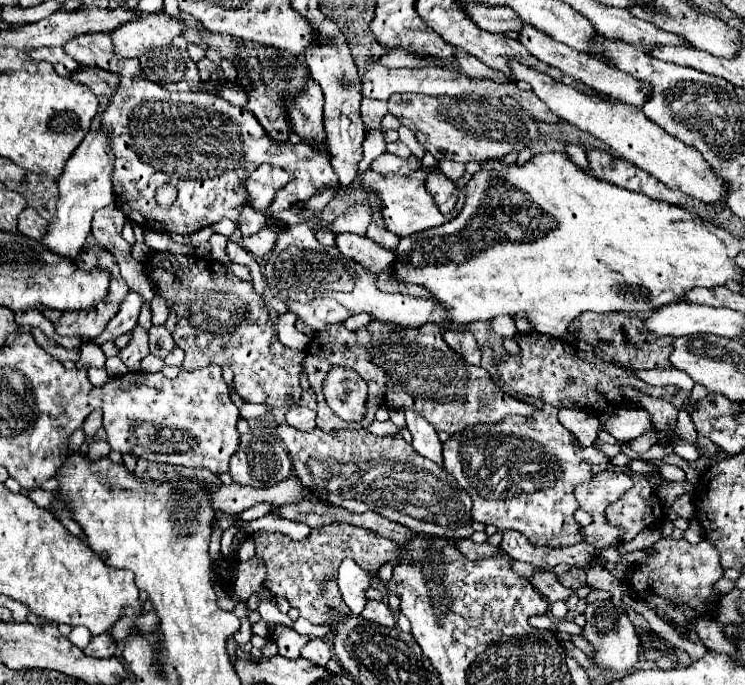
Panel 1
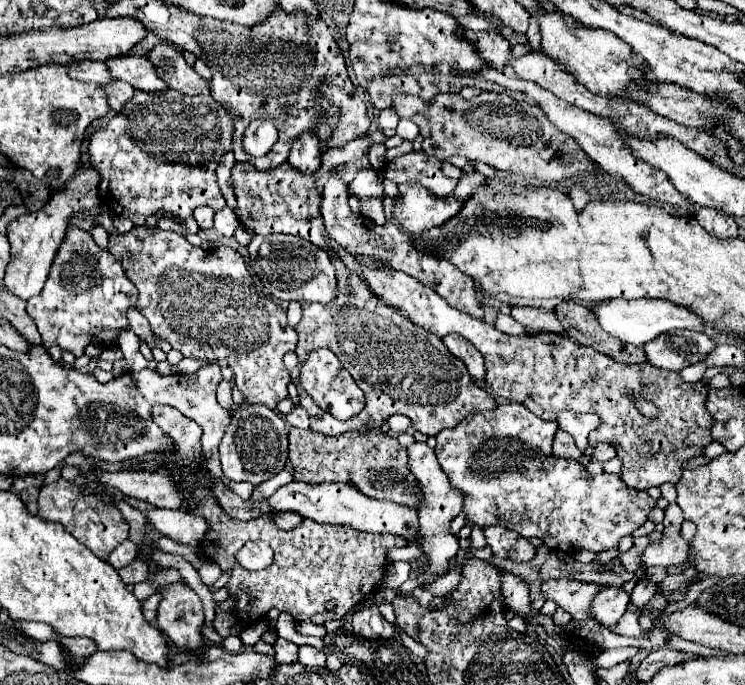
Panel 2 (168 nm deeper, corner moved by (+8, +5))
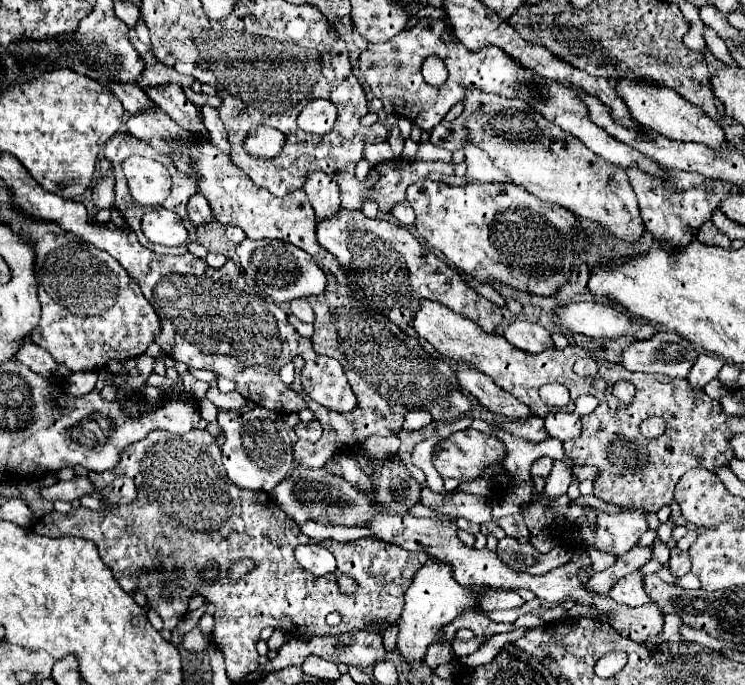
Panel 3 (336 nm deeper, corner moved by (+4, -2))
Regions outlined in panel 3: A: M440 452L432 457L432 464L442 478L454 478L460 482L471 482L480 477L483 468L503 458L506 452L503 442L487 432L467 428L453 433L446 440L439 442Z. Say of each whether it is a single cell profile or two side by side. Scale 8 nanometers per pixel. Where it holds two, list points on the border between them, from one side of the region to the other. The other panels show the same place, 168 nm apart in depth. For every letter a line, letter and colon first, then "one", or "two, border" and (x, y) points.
A: one

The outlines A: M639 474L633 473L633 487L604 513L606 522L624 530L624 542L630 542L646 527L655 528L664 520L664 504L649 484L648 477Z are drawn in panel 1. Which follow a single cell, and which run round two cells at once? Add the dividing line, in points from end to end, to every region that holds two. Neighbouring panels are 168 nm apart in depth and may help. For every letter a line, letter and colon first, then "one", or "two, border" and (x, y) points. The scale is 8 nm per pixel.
A: one

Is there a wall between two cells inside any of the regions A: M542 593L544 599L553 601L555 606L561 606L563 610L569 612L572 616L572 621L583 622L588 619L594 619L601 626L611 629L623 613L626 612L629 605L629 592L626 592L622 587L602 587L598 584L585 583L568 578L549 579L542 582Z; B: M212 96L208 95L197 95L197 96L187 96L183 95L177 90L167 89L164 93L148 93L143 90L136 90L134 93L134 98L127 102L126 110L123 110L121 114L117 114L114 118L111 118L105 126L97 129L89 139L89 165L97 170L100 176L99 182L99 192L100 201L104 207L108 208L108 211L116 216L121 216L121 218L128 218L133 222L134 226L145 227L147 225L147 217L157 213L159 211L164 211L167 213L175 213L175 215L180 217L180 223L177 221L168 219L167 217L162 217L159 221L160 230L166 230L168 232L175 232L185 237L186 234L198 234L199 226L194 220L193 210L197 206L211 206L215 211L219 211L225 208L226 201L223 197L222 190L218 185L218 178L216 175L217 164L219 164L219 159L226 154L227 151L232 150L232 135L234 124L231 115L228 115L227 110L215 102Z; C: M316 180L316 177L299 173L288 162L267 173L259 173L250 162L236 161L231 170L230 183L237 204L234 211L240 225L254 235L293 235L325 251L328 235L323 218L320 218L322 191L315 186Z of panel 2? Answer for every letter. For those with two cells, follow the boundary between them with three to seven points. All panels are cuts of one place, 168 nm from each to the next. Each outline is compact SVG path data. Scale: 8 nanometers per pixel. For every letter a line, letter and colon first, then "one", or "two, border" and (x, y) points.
A: two, border (602, 587), (591, 601), (590, 611), (594, 618)
B: one
C: one

